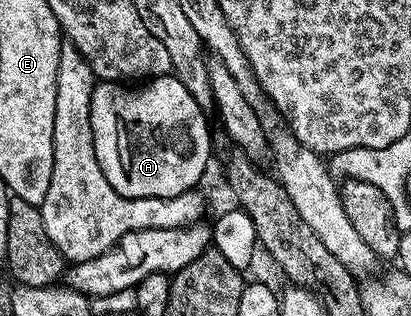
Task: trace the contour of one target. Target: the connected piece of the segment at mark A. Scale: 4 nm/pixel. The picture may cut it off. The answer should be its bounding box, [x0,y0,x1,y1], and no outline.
[89,74,211,200]

